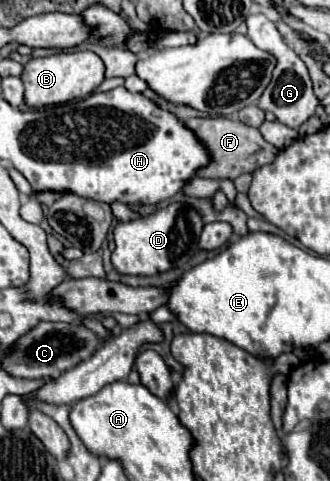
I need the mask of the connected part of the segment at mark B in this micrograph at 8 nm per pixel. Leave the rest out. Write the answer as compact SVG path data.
M61 52L47 58L31 58L23 66L21 80L25 84L25 104L29 108L43 108L51 104L63 104L75 98L87 98L105 78L103 62L91 52Z

